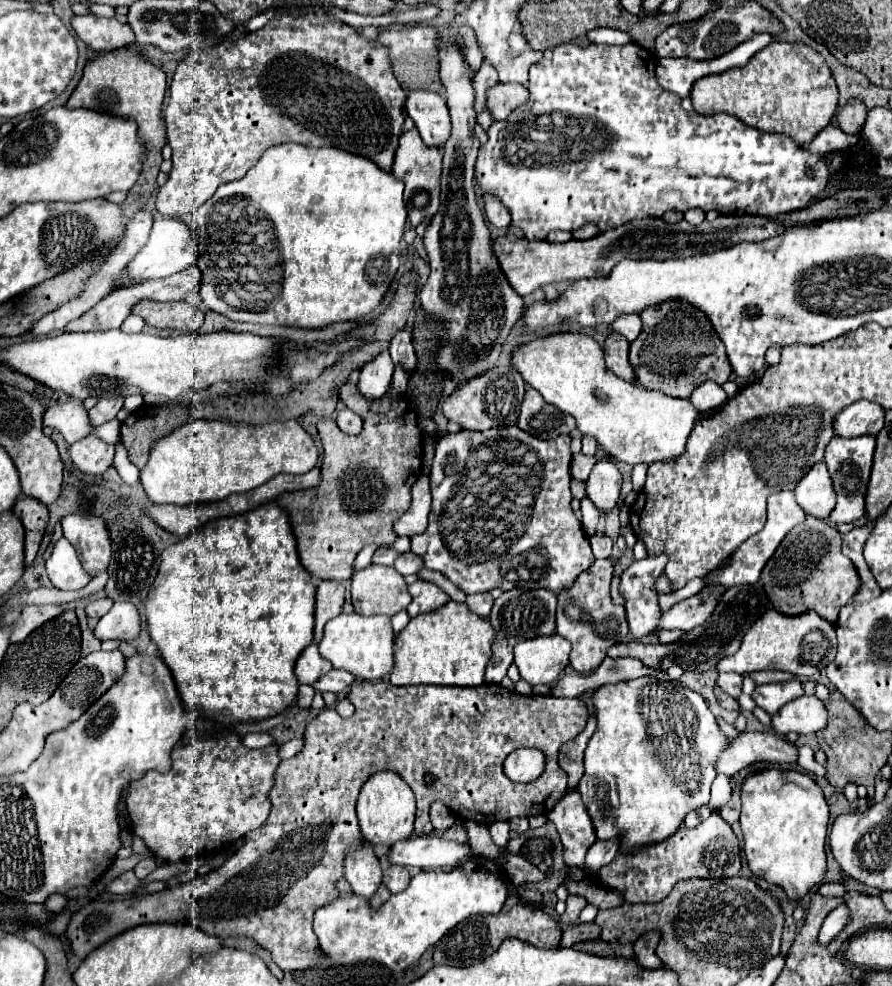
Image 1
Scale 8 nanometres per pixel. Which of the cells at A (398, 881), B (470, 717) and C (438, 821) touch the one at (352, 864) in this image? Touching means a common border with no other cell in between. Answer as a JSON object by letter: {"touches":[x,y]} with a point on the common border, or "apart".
{"A":{"touches":[382,875]},"B":{"touches":[345,856]},"C":"apart"}

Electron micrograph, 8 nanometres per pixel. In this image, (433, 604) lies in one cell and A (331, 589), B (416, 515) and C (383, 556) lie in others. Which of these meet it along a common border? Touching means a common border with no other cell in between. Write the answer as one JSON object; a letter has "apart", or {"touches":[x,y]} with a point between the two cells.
{"A":"apart","B":"apart","C":"apart"}

